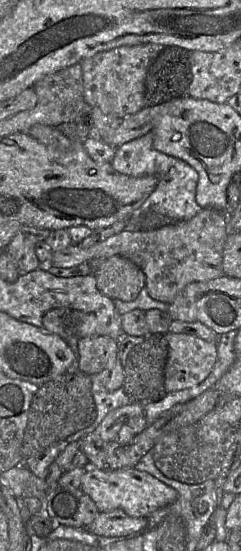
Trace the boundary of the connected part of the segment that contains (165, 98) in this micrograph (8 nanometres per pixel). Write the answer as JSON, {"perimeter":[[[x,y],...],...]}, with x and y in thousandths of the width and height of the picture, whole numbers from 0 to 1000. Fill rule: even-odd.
{"perimeter":[[[693,83],[627,114],[598,165],[598,192],[635,194],[780,172],[797,147],[788,96],[734,83]]]}

